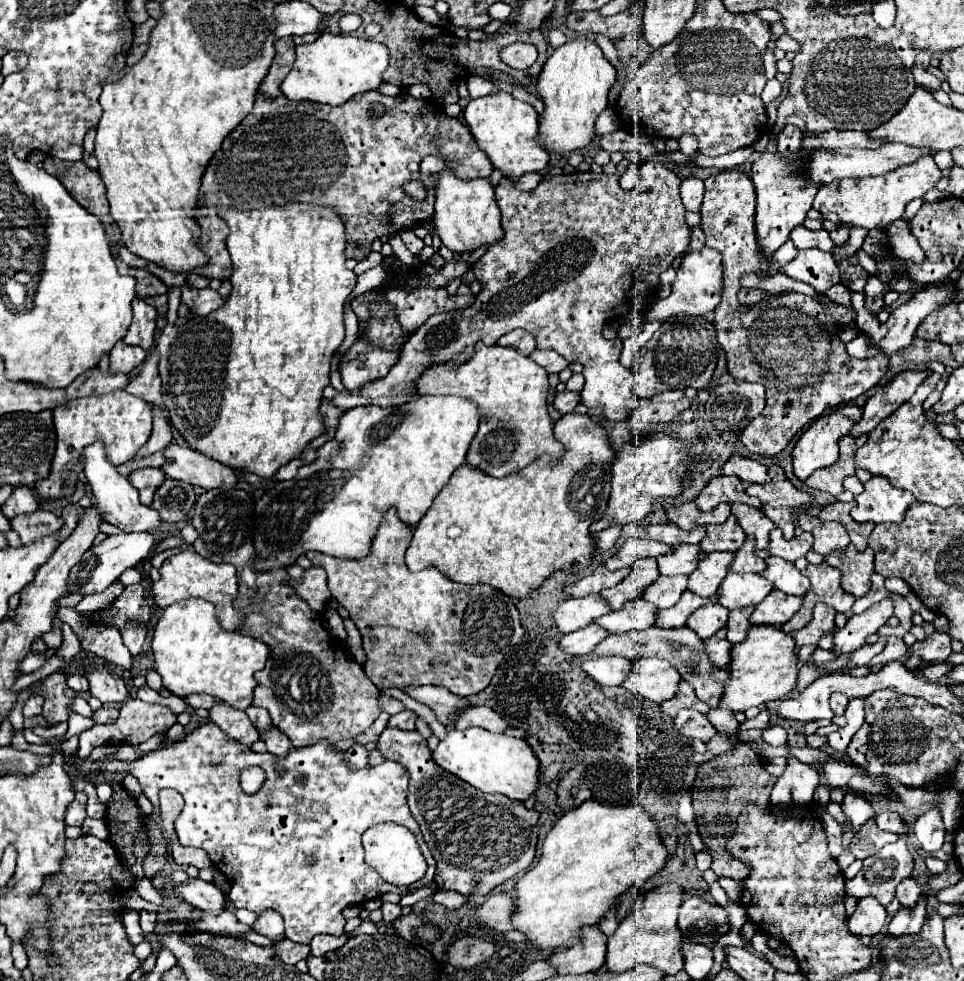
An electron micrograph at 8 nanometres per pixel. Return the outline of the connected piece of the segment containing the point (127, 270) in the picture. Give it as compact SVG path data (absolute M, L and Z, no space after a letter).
M117 261L117 269L119 269L121 275L131 275L131 277L135 277L135 281L137 281L135 295L137 295L139 299L147 299L147 297L155 297L155 295L167 293L167 287L165 287L155 275L151 275L149 271L127 267L127 265L123 265L121 261Z

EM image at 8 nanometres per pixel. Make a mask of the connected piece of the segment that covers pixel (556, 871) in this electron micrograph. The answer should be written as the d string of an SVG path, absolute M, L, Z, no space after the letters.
M593 799L585 801L585 805L571 809L553 825L543 841L541 857L515 885L517 911L513 913L513 925L517 931L525 933L537 949L571 947L577 943L583 927L597 925L625 891L641 889L649 877L665 867L669 855L661 841L657 821L639 804L614 806Z

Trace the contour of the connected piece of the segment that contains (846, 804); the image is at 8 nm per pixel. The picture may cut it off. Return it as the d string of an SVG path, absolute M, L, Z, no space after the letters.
M845 793L841 801L841 811L845 819L851 823L851 831L859 833L859 829L865 825L865 821L875 817L875 811L865 795L861 793Z

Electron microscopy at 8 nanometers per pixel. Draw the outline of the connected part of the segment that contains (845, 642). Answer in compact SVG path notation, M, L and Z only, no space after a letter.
M883 599L871 605L861 615L853 615L847 621L847 625L843 629L837 629L837 633L833 635L835 639L833 653L847 655L847 653L857 651L859 647L863 647L865 637L879 631L879 627L883 627L891 615L893 615L893 603L889 599Z

